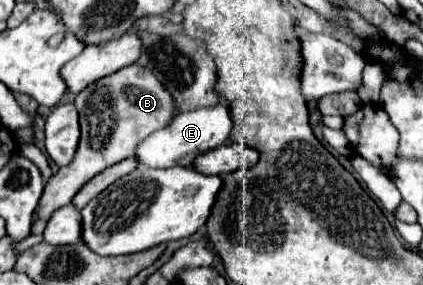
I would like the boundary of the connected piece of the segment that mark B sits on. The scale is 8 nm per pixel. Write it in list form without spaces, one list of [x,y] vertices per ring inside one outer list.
[[[130,64],[90,86],[86,86],[74,100],[80,116],[80,144],[70,166],[60,168],[46,184],[42,198],[34,210],[36,220],[48,220],[54,210],[70,204],[74,194],[104,168],[132,158],[134,148],[154,130],[166,126],[174,116],[174,104],[156,76],[138,64]]]

